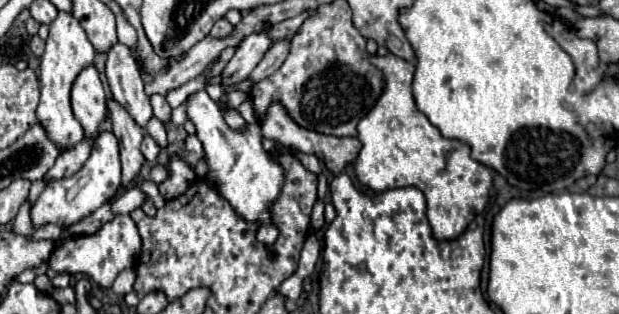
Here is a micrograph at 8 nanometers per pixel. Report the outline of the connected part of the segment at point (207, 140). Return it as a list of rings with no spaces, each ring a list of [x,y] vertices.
[[[197,91],[189,97],[187,115],[193,121],[197,137],[205,149],[207,173],[203,175],[203,179],[211,181],[211,185],[217,187],[219,195],[229,201],[229,205],[241,219],[259,225],[257,239],[265,245],[267,251],[271,251],[279,237],[279,229],[273,221],[271,207],[281,195],[285,169],[275,157],[271,157],[263,149],[261,127],[257,123],[247,123],[243,129],[231,129],[225,123],[219,105],[207,95],[207,91]]]

